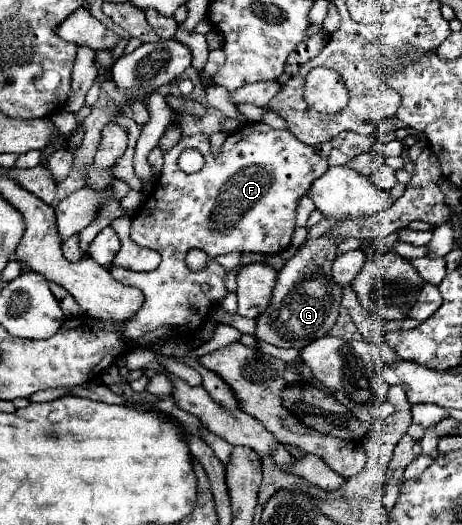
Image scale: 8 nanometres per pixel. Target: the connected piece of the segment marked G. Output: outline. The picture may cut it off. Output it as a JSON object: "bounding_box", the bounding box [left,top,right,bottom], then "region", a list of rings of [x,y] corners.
{"bounding_box":[255,235,343,351],"region":[[[333,235],[309,239],[299,247],[297,255],[283,265],[283,269],[277,275],[269,305],[255,319],[257,323],[255,337],[259,341],[277,347],[293,347],[301,351],[311,341],[327,335],[327,331],[337,321],[341,307],[341,293],[343,293],[335,285],[331,275],[333,257],[339,243],[343,243],[343,239],[337,239]]]}

